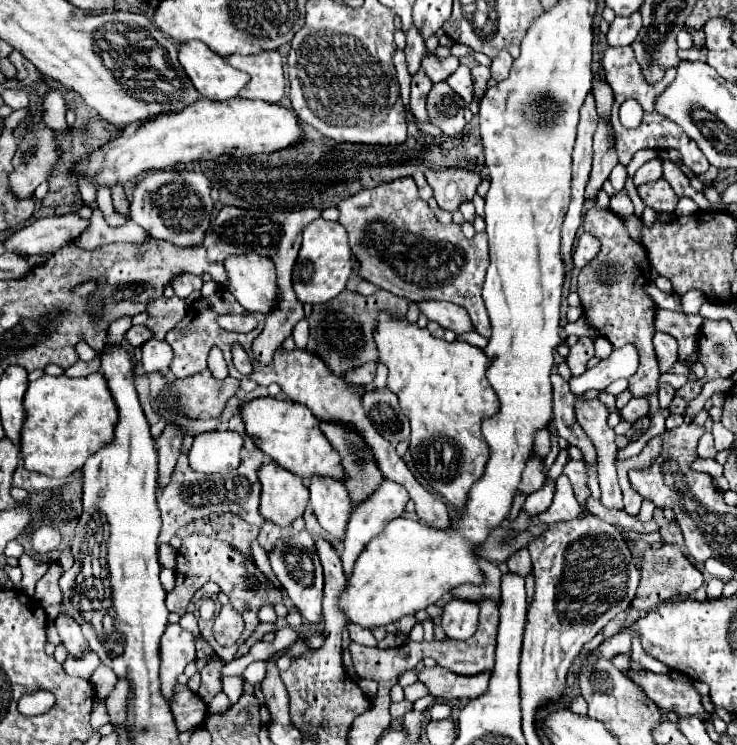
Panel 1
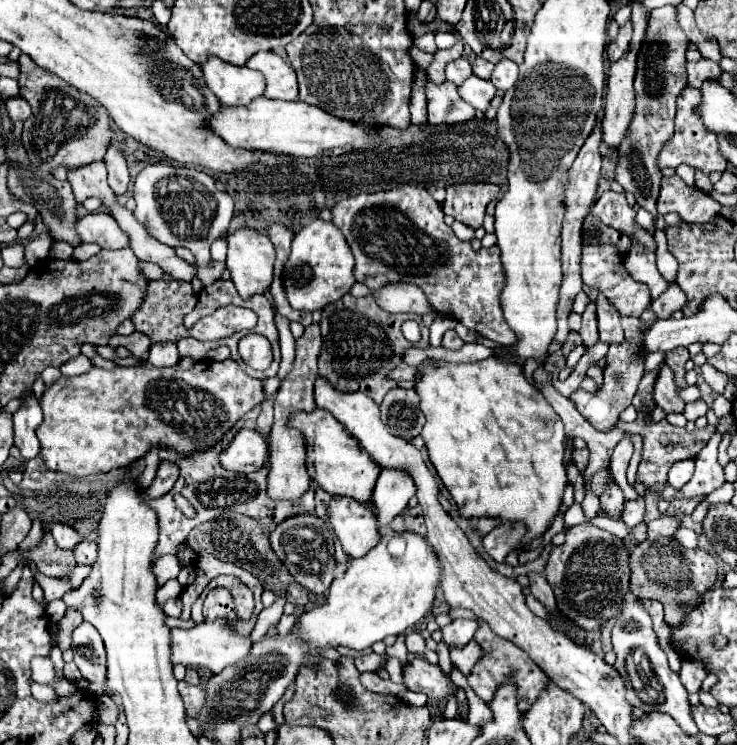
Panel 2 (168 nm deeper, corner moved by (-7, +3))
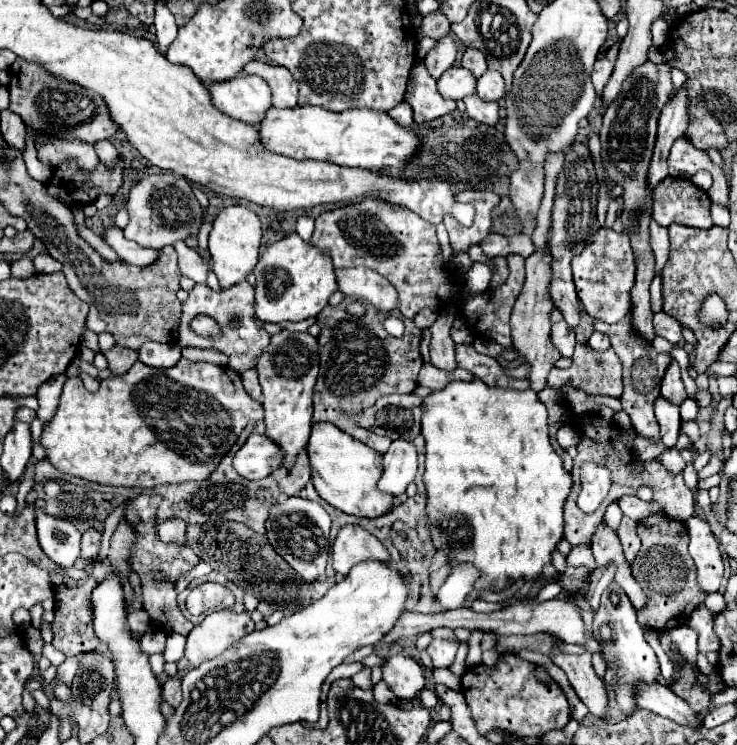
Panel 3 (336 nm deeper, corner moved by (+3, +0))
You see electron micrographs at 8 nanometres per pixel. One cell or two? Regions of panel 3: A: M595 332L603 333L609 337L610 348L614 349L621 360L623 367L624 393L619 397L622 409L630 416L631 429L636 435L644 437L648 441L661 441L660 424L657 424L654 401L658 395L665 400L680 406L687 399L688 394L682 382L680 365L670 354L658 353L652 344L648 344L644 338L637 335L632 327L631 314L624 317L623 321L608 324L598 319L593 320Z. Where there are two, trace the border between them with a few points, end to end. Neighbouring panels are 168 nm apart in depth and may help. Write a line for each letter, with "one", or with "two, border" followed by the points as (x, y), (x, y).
A: two, border (672, 359), (661, 376), (659, 383), (659, 392), (661, 394)

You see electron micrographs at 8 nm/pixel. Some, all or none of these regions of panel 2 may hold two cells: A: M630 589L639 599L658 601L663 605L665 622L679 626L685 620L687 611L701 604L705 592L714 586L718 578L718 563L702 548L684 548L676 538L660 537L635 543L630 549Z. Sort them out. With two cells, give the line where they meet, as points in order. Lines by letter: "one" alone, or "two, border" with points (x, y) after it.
A: one

